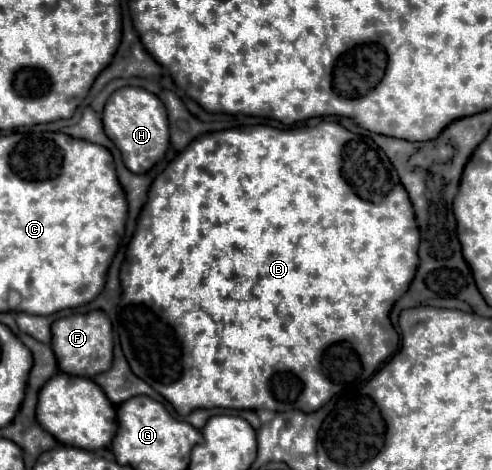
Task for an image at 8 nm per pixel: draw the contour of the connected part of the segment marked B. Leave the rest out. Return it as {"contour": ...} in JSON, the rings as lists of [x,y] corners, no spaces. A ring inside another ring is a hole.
{"contour":[[[325,120],[325,122],[317,124],[317,126],[303,126],[303,128],[291,128],[291,130],[279,130],[279,128],[273,128],[273,126],[251,126],[249,132],[237,130],[237,128],[233,128],[233,130],[221,130],[221,132],[209,132],[209,134],[203,134],[203,136],[195,138],[155,178],[155,182],[153,182],[153,186],[149,190],[149,200],[147,200],[147,204],[143,206],[143,210],[139,214],[135,234],[133,234],[133,238],[129,242],[129,248],[127,248],[127,258],[125,258],[123,266],[121,266],[123,300],[119,302],[119,310],[117,310],[119,312],[119,322],[121,322],[121,332],[119,332],[119,336],[121,336],[121,348],[123,348],[125,356],[127,356],[127,362],[131,366],[133,374],[139,376],[141,380],[145,380],[151,388],[155,388],[177,410],[177,414],[181,414],[181,416],[187,416],[187,414],[191,414],[191,410],[197,410],[197,408],[217,408],[217,406],[219,408],[235,408],[235,410],[247,410],[247,408],[249,410],[259,410],[259,408],[267,408],[267,410],[273,410],[273,412],[285,412],[285,410],[315,412],[321,406],[325,406],[335,394],[339,394],[347,384],[351,384],[351,382],[361,384],[361,382],[369,380],[375,374],[373,372],[373,358],[375,358],[375,370],[379,370],[379,366],[397,350],[397,346],[399,346],[399,334],[391,326],[389,312],[391,312],[391,306],[395,304],[395,300],[399,300],[407,292],[407,288],[409,288],[409,284],[411,284],[411,280],[415,276],[415,270],[417,270],[417,264],[419,264],[417,250],[419,250],[419,226],[417,226],[417,220],[415,220],[415,212],[413,212],[413,204],[409,200],[409,194],[403,188],[403,184],[399,182],[397,170],[391,166],[391,162],[385,156],[385,152],[371,138],[357,136],[357,134],[349,132],[347,128],[343,128],[335,120]],[[349,178],[361,178],[361,182],[359,182],[361,184],[361,192],[355,190],[355,184]]]}

